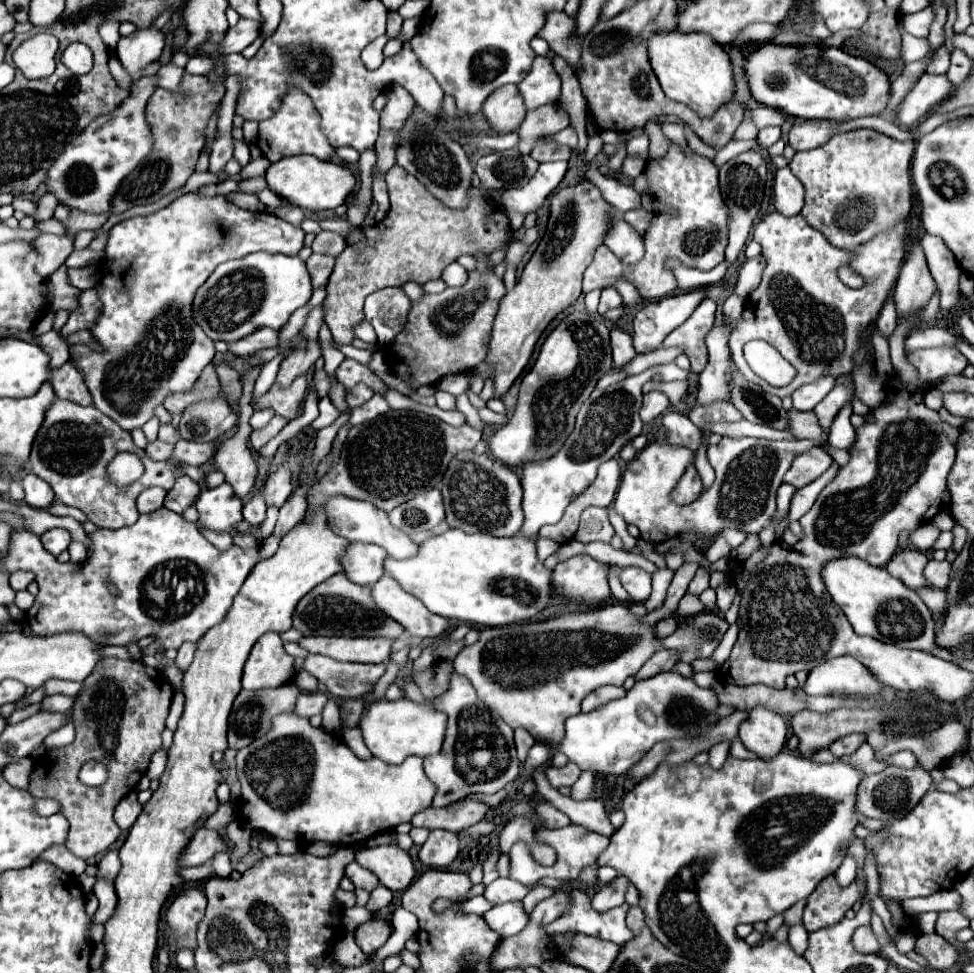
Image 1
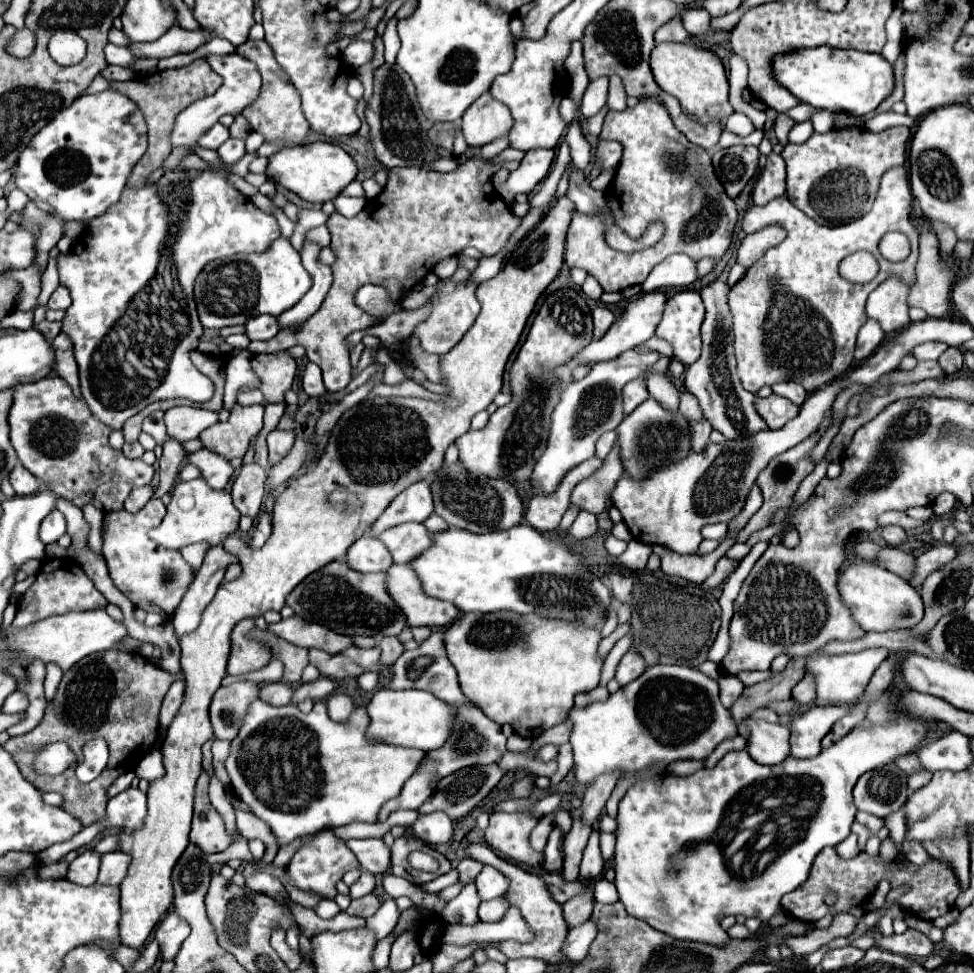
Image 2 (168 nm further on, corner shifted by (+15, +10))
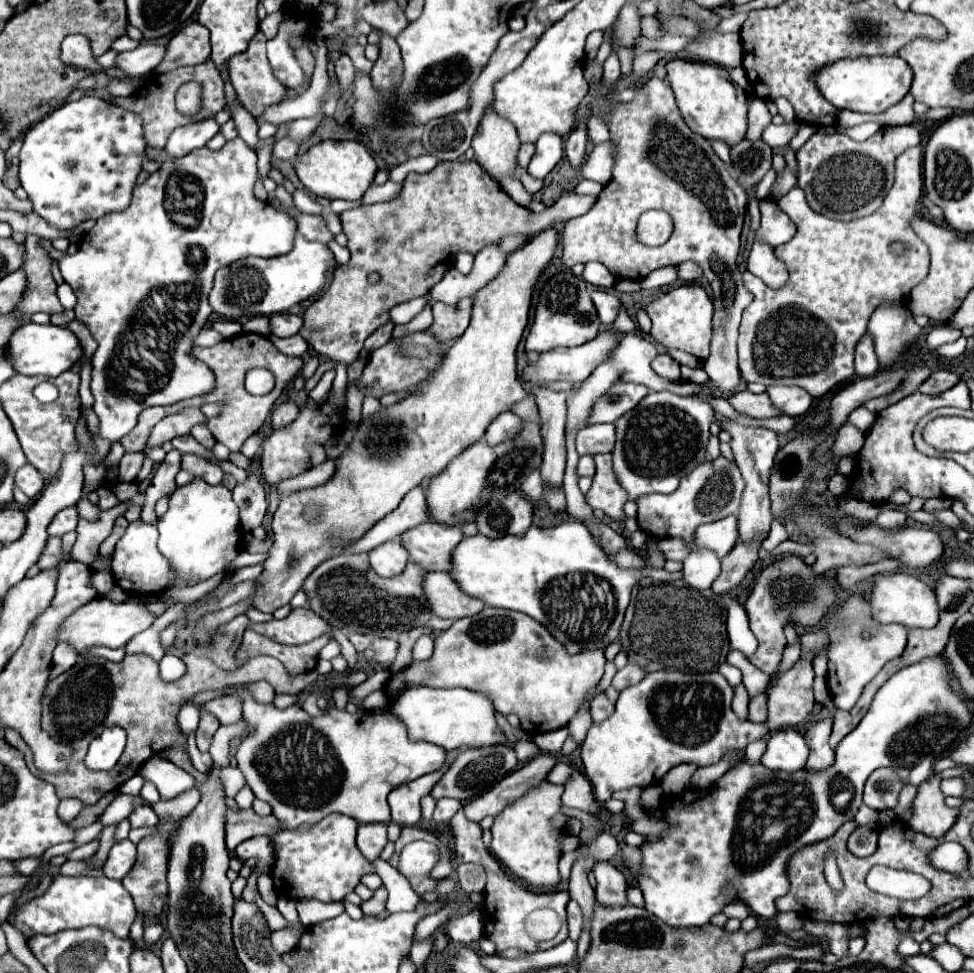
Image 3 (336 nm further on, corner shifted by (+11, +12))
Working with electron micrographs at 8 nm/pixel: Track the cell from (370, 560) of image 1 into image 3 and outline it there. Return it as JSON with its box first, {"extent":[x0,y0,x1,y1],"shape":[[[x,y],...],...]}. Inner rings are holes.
{"extent":[368,541,408,577],"shape":[[[390,541],[372,549],[368,553],[368,561],[380,577],[394,577],[406,567],[408,553],[398,541]]]}

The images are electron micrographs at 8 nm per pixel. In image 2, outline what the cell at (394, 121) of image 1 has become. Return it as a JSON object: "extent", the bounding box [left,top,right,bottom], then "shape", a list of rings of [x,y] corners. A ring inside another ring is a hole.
{"extent":[382,16,400,63],"shape":[[[394,16],[387,24],[386,29],[382,35],[384,44],[384,58],[386,63],[395,63],[397,53],[400,49],[400,39],[397,33],[397,23],[399,19]]]}

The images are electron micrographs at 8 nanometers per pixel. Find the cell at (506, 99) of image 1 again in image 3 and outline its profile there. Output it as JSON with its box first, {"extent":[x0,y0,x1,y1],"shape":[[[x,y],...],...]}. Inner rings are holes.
{"extent":[472,107,520,181],"shape":[[[488,107],[488,115],[484,115],[472,139],[476,161],[498,181],[498,177],[514,173],[518,147],[520,139],[516,127],[512,127],[508,119],[500,119],[494,107]]]}

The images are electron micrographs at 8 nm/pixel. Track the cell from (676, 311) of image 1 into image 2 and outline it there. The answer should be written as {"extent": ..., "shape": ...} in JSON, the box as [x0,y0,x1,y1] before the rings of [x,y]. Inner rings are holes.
{"extent":[570,293,666,365],"shape":[[[648,293],[632,303],[626,305],[626,309],[622,311],[622,315],[614,321],[614,325],[608,329],[608,333],[602,337],[602,339],[596,339],[596,341],[590,341],[580,353],[576,353],[570,361],[570,365],[580,365],[580,363],[586,363],[586,365],[594,365],[594,363],[600,363],[600,361],[610,361],[610,359],[616,359],[620,353],[628,351],[628,349],[634,349],[638,343],[644,343],[648,341],[654,331],[656,331],[656,325],[660,323],[660,313],[664,311],[664,301],[666,301],[666,295],[664,293]]]}

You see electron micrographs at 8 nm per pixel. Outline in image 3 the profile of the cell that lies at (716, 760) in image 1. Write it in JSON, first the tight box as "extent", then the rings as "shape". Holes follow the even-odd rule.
{"extent":[660,763,698,795],"shape":[[[684,763],[684,765],[678,765],[678,767],[674,767],[672,771],[668,771],[668,773],[664,775],[664,779],[660,781],[664,793],[678,795],[678,793],[682,793],[684,789],[688,789],[688,787],[690,787],[690,779],[692,779],[692,775],[694,775],[696,769],[698,769],[698,767],[696,767],[694,763]]]}

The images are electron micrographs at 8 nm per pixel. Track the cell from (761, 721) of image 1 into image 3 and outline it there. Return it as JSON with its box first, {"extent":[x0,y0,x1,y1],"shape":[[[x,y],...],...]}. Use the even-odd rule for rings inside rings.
{"extent":[762,727,808,771],"shape":[[[792,727],[774,731],[766,739],[766,753],[762,755],[762,765],[778,771],[798,771],[804,769],[808,759],[808,745],[800,733]]]}

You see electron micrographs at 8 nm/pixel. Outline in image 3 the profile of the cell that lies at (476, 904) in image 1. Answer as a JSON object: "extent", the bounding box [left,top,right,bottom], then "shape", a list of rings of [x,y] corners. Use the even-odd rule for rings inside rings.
{"extent":[272,815,374,903],"shape":[[[328,815],[314,827],[302,827],[298,831],[280,831],[274,841],[280,845],[278,859],[272,869],[272,879],[278,893],[292,899],[318,899],[324,903],[342,901],[354,891],[360,877],[374,873],[374,865],[366,861],[356,847],[358,823],[346,815]]]}

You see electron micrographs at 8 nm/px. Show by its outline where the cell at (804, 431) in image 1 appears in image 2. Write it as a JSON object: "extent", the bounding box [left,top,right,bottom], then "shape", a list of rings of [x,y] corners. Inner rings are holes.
{"extent":[756,395,798,429],"shape":[[[770,395],[764,399],[758,397],[756,399],[756,411],[768,423],[770,429],[780,429],[790,419],[794,419],[798,415],[798,407],[792,405],[788,399],[778,397],[778,395]]]}

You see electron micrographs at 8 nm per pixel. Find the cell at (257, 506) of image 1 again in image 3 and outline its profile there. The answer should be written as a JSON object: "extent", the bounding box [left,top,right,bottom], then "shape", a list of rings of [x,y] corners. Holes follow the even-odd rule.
{"extent":[234,473,268,531],"shape":[[[248,473],[244,483],[234,487],[234,501],[240,507],[240,523],[244,531],[258,527],[264,519],[268,501],[266,501],[266,483],[258,473]]]}

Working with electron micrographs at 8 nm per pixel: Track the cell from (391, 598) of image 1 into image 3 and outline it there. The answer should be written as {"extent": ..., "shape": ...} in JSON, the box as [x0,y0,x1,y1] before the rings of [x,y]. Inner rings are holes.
{"extent":[422,573,484,619],"shape":[[[426,573],[422,579],[422,589],[432,615],[442,619],[462,619],[484,609],[484,603],[462,593],[448,573]]]}

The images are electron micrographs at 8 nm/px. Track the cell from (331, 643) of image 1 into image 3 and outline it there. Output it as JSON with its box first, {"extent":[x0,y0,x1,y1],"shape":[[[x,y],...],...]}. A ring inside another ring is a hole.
{"extent":[250,607,332,645],"shape":[[[306,607],[292,609],[286,619],[272,619],[268,623],[250,625],[250,629],[284,645],[302,645],[312,639],[318,639],[320,635],[332,635],[332,627]]]}

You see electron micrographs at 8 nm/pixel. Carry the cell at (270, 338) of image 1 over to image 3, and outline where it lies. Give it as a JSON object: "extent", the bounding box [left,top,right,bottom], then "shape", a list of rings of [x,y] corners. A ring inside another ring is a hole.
{"extent":[270,313,302,337],"shape":[[[280,313],[270,317],[270,329],[276,337],[292,337],[302,327],[302,317],[294,313]]]}

